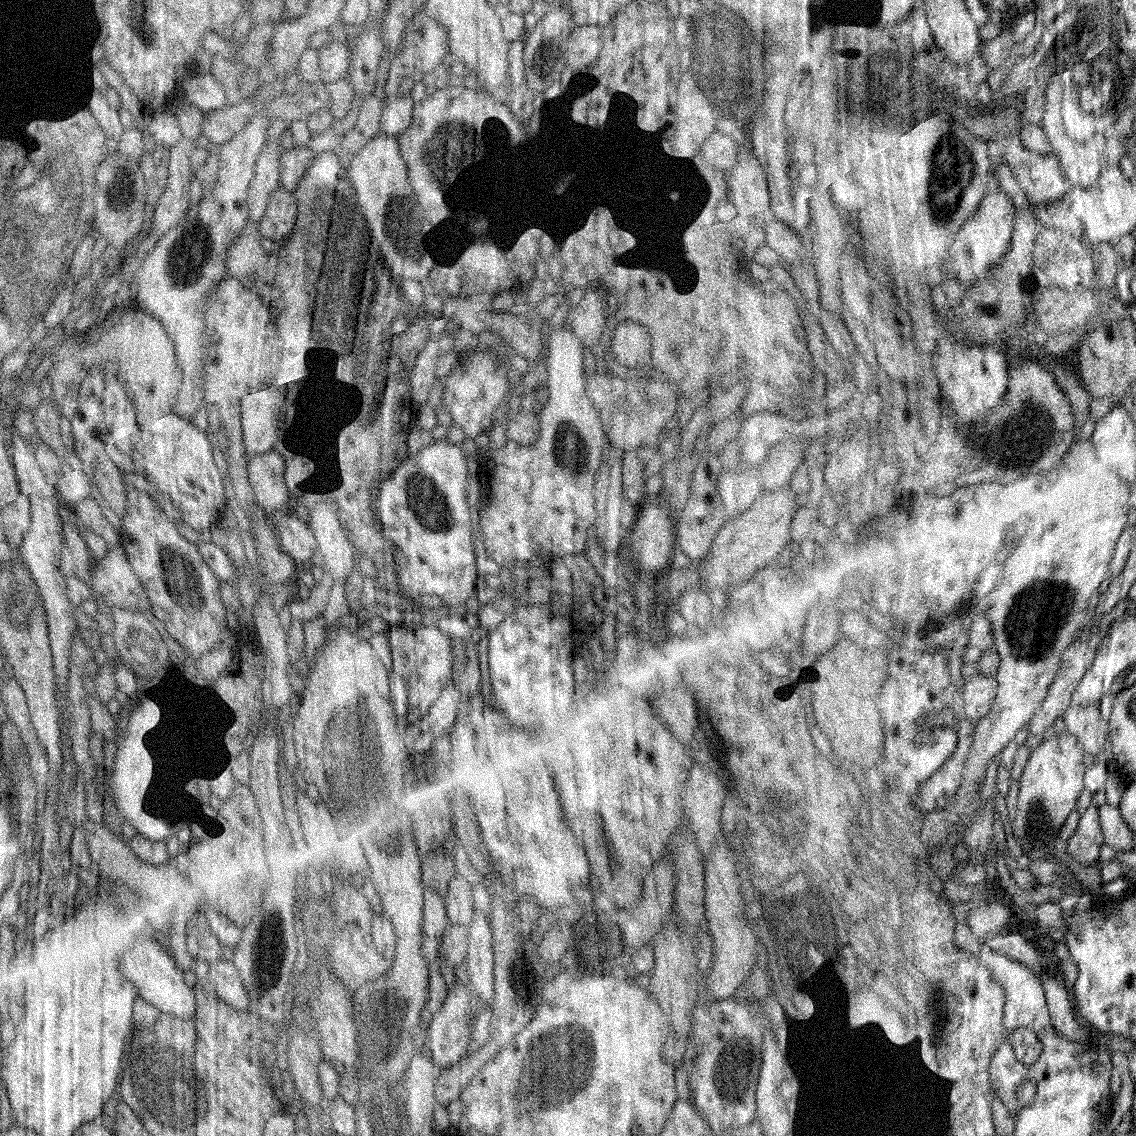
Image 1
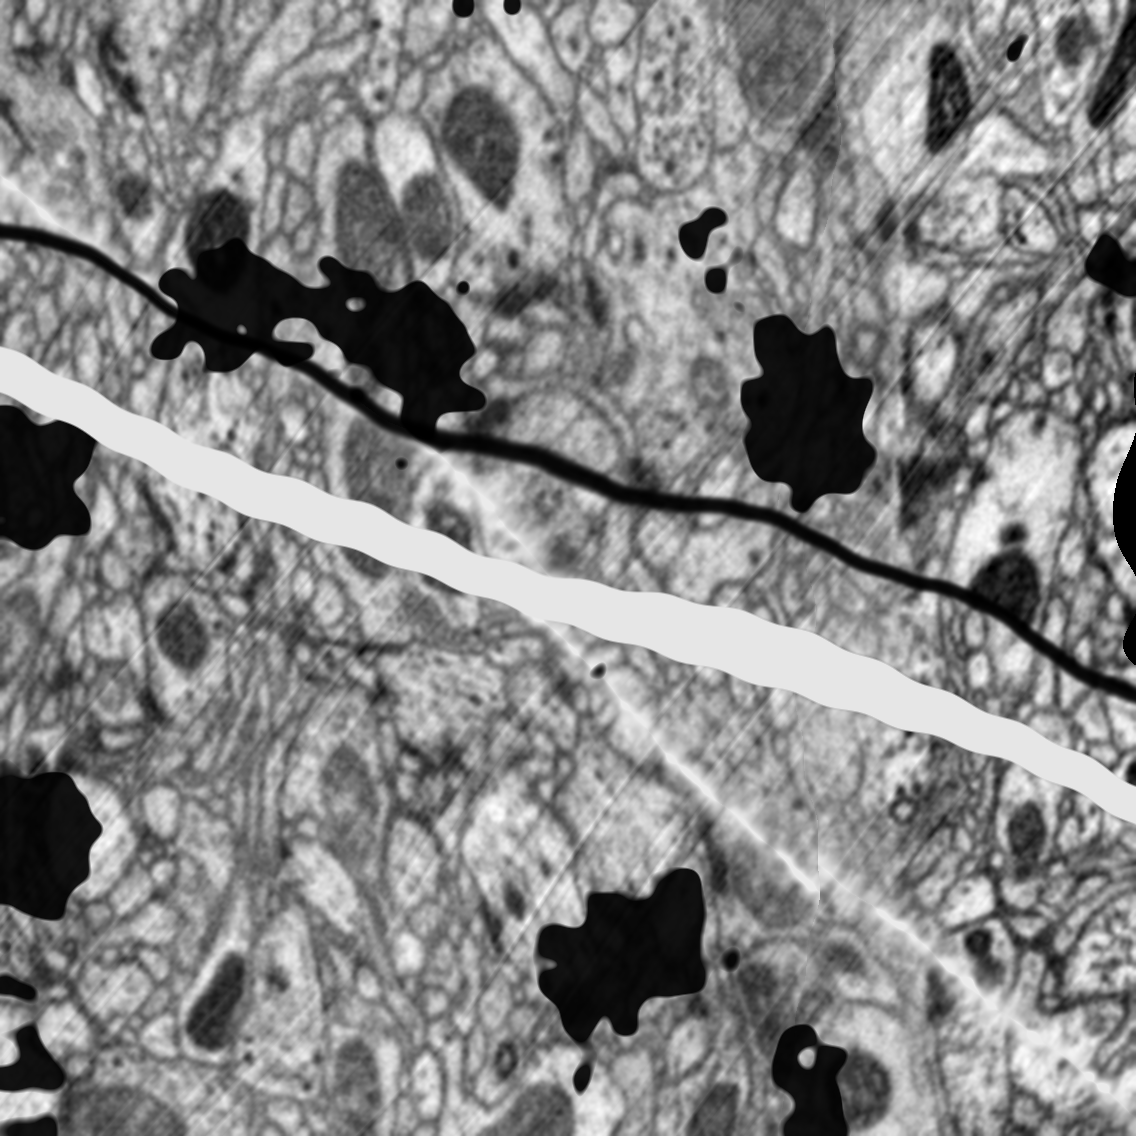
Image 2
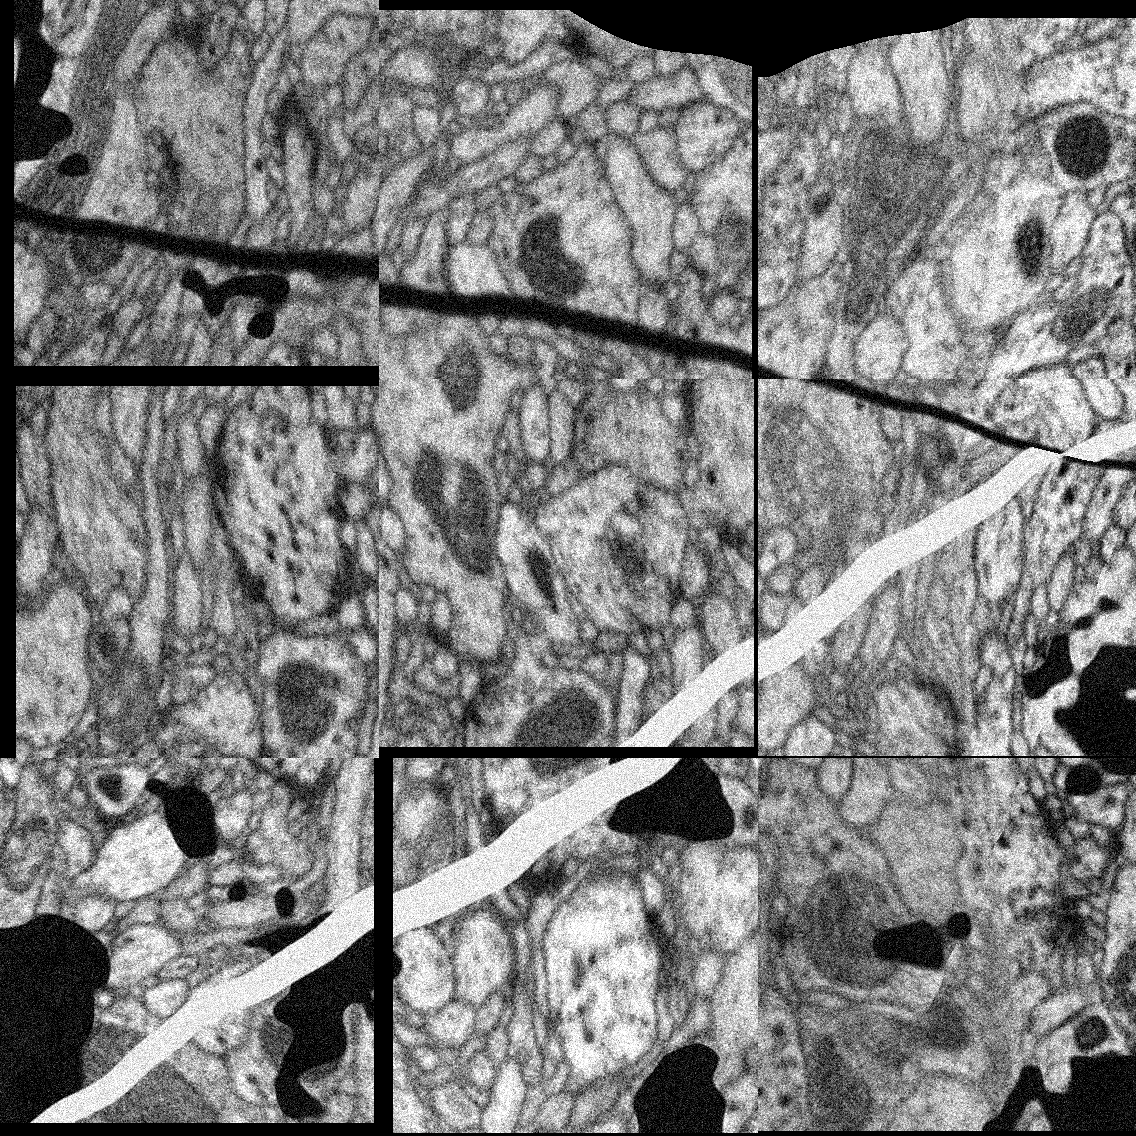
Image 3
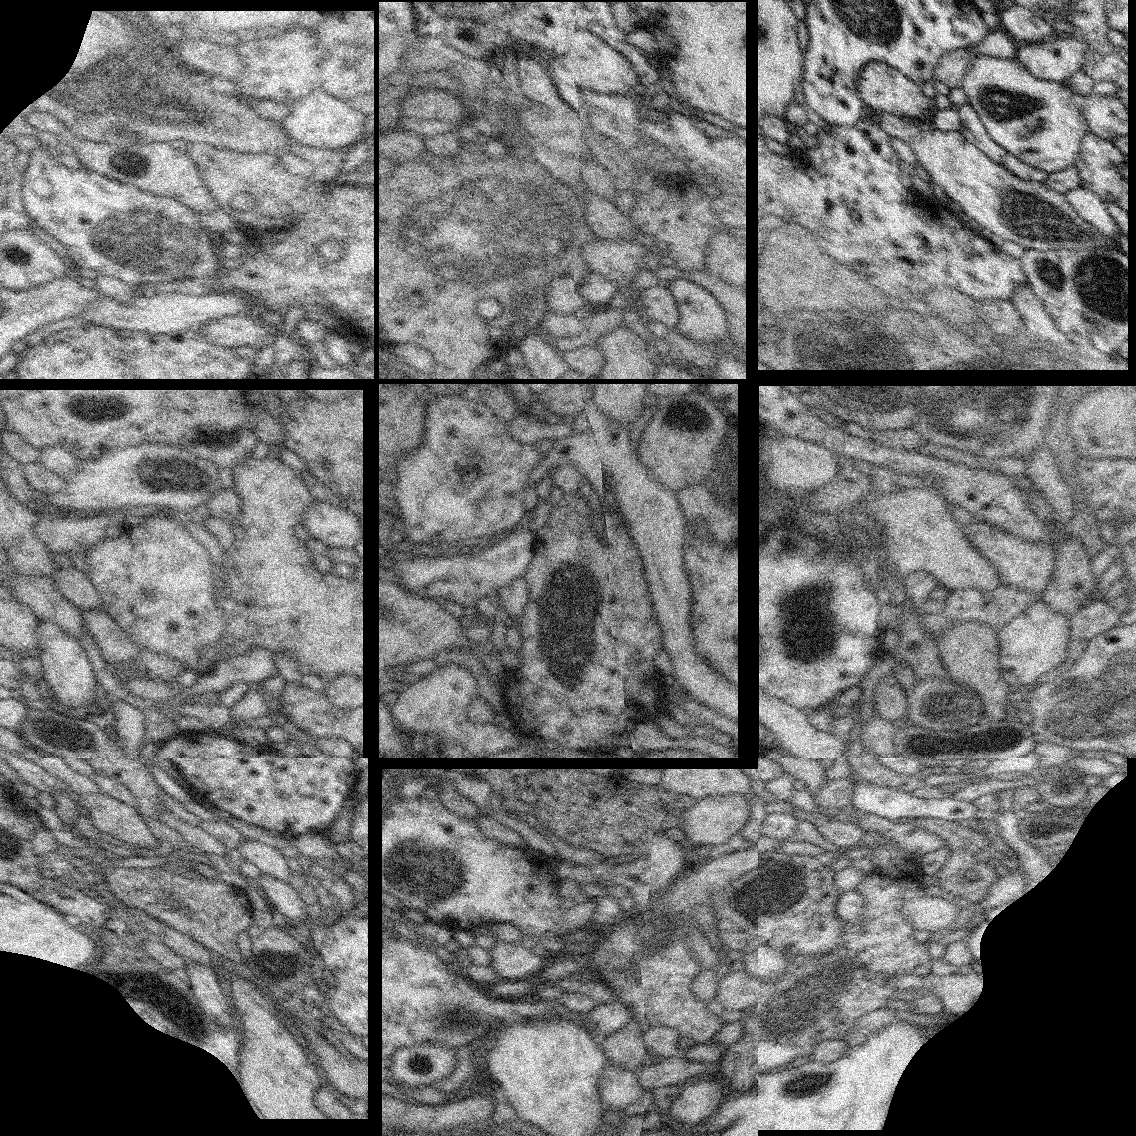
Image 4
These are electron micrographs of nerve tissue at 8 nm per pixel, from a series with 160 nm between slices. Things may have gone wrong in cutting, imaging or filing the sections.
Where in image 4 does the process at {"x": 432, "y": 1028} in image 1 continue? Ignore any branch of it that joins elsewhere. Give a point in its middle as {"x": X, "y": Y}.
{"x": 891, "y": 804}

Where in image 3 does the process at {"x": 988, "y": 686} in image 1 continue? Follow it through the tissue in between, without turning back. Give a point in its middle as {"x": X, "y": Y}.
{"x": 1105, "y": 809}

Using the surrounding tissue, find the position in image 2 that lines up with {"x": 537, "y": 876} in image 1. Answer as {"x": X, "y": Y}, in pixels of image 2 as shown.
{"x": 526, "y": 918}

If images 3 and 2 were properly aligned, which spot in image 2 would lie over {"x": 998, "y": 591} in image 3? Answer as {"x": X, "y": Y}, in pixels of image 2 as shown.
{"x": 928, "y": 439}

